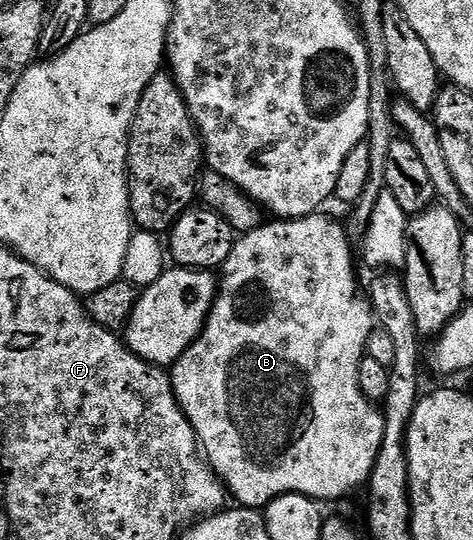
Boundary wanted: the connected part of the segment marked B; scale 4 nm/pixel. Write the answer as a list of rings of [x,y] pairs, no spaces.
[[[317,212],[306,217],[276,219],[272,225],[263,223],[256,231],[243,233],[235,240],[232,255],[228,255],[220,270],[220,288],[202,334],[169,370],[174,394],[188,423],[192,423],[196,431],[206,464],[225,485],[227,494],[233,500],[235,497],[239,506],[248,509],[265,510],[272,499],[285,493],[304,495],[319,503],[338,501],[358,488],[361,490],[369,482],[376,455],[380,455],[380,443],[384,439],[384,412],[360,391],[358,379],[359,364],[365,356],[368,335],[374,328],[373,310],[358,293],[350,249],[352,243],[345,226],[324,214]]]

